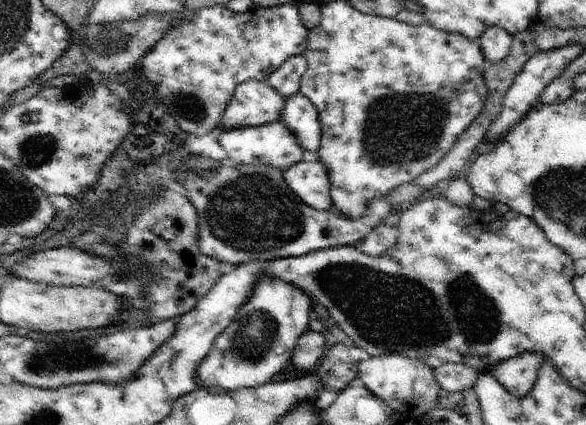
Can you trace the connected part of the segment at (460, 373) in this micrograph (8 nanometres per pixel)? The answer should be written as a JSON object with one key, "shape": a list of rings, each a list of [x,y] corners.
{"shape":[[[427,357],[425,361],[433,368],[441,388],[450,392],[474,389],[478,377],[484,373],[477,366],[442,363],[436,357]]]}

